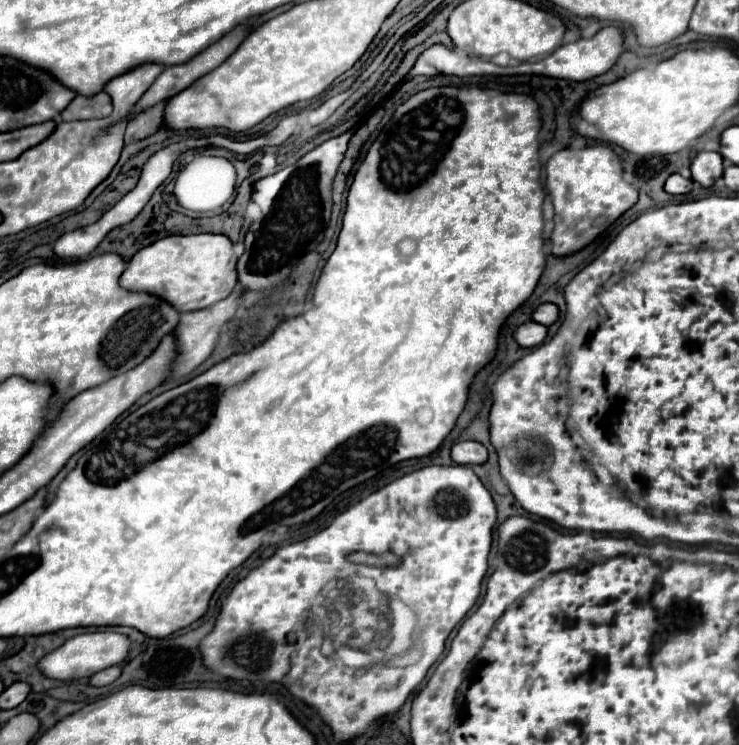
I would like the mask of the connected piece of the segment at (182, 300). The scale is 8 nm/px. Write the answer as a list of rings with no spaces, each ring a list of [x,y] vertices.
[[[191,234],[191,236],[167,236],[141,248],[127,264],[121,286],[135,292],[151,292],[169,304],[173,304],[179,312],[209,308],[219,300],[225,300],[237,286],[237,272],[235,272],[237,256],[233,252],[233,242],[223,234]]]

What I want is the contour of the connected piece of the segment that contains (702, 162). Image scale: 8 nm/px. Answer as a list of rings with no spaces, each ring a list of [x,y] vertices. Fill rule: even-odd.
[[[699,152],[699,156],[691,164],[693,180],[701,186],[713,186],[723,174],[723,158],[719,152]]]

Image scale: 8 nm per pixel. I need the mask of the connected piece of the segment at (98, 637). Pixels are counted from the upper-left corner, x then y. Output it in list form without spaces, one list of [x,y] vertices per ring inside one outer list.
[[[91,632],[69,638],[63,646],[47,654],[39,662],[39,670],[57,680],[79,680],[79,678],[91,678],[95,672],[101,672],[109,666],[121,664],[129,654],[129,638],[119,632]]]

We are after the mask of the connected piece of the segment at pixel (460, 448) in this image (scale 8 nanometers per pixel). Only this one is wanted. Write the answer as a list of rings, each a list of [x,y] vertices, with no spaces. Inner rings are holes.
[[[457,442],[451,448],[451,458],[455,464],[485,464],[489,458],[489,450],[479,442]]]

